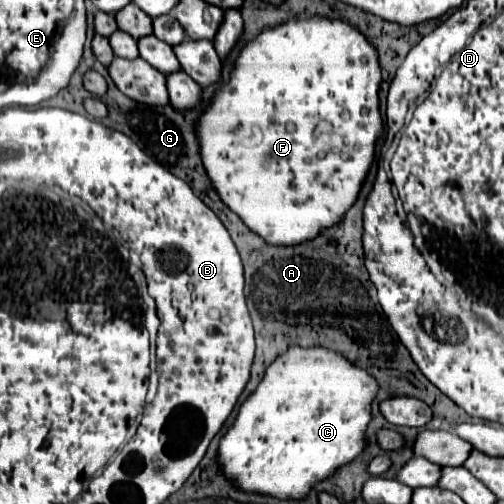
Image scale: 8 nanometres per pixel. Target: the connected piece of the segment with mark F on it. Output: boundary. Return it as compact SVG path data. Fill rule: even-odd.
M311 17L311 21L287 21L287 25L281 25L279 29L265 29L255 41L251 41L241 51L237 65L231 73L229 85L223 87L213 97L213 105L201 115L197 123L201 157L207 175L213 183L213 189L219 193L223 203L227 203L231 211L235 211L243 219L247 227L251 227L255 233L261 233L261 237L271 245L297 245L299 241L317 237L321 227L337 225L339 219L347 213L349 205L353 205L353 201L357 199L361 183L373 161L375 141L381 135L381 115L377 99L379 83L381 83L381 73L379 73L377 53L357 29L347 29L347 25L339 25L339 21L327 21L321 17ZM319 119L331 123L333 133L315 133Z

